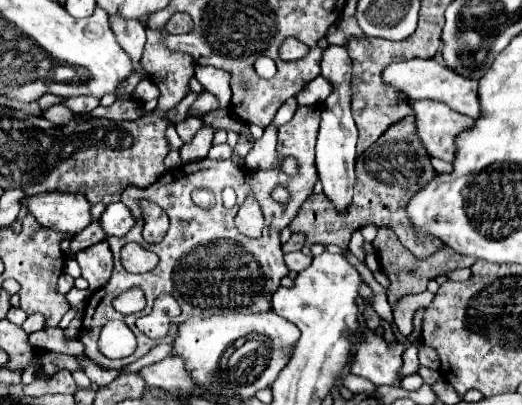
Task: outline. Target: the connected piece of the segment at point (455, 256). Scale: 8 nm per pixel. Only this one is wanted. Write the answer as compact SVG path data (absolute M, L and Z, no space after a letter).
M378 228L378 234L376 234L372 246L374 246L374 250L376 250L378 256L380 256L380 268L382 268L382 272L384 272L384 274L388 276L388 280L390 280L390 286L388 286L388 302L390 302L390 306L396 306L396 302L398 302L402 296L406 296L406 294L424 292L424 290L426 290L426 284L428 284L432 278L436 278L436 276L440 276L440 274L448 274L448 272L452 272L452 270L456 270L456 268L470 268L470 266L476 262L476 258L462 256L462 254L454 252L450 246L442 246L442 248L440 248L436 254L432 254L430 258L418 260L418 258L414 258L414 254L412 254L410 250L406 250L406 248L400 244L400 240L396 238L396 234L394 234L392 230L388 230L388 228Z

